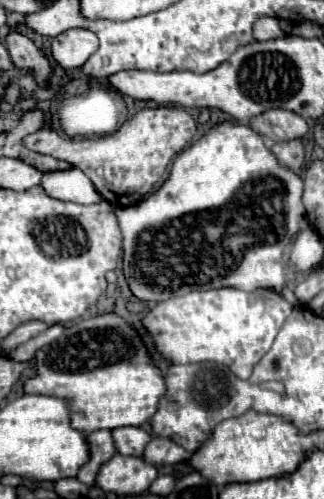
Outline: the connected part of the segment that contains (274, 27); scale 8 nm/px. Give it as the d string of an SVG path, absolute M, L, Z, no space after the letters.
M260 17L260 19L256 19L256 23L252 25L252 33L254 33L256 41L268 41L268 39L284 35L284 31L280 29L276 17Z

